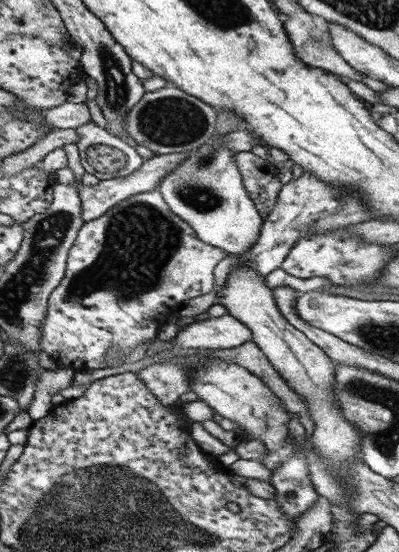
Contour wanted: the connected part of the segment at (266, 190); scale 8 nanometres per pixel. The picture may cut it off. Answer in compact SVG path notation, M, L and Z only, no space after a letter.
M250 151L236 152L234 162L241 176L246 194L251 199L259 217L271 213L282 186L277 178L278 169L267 160L255 156Z

